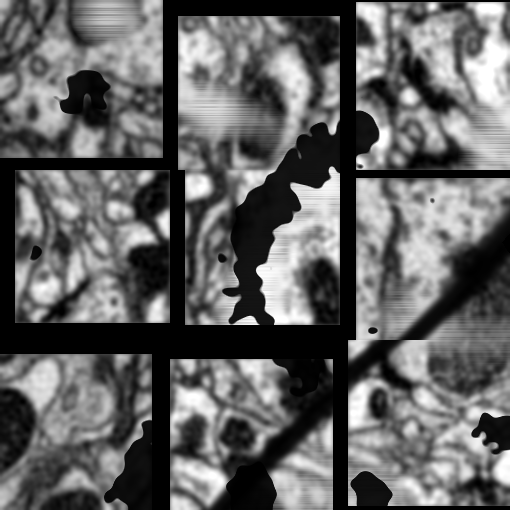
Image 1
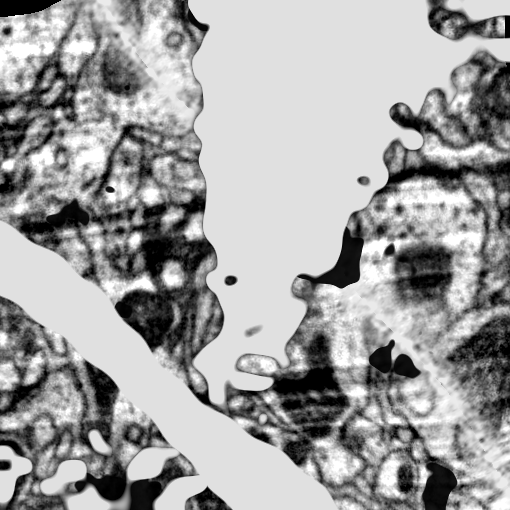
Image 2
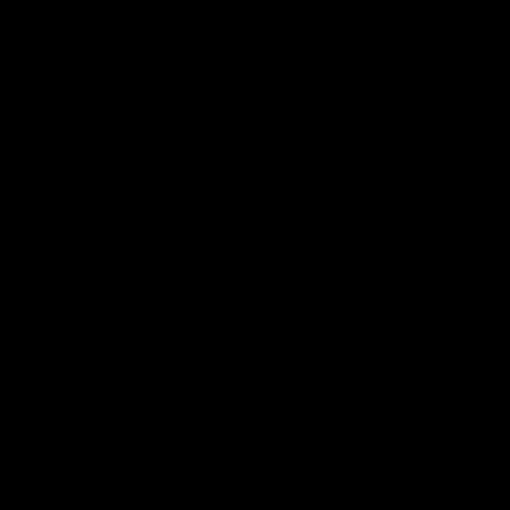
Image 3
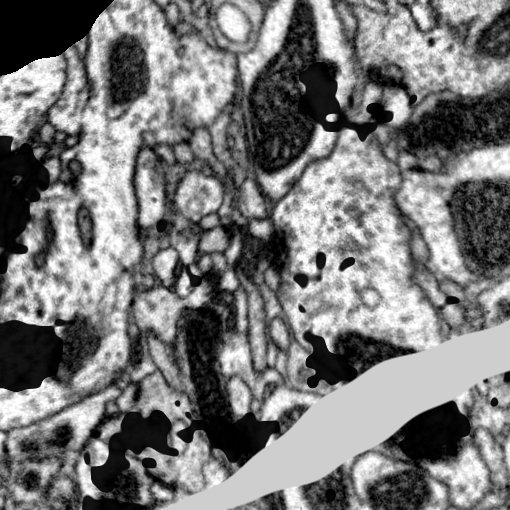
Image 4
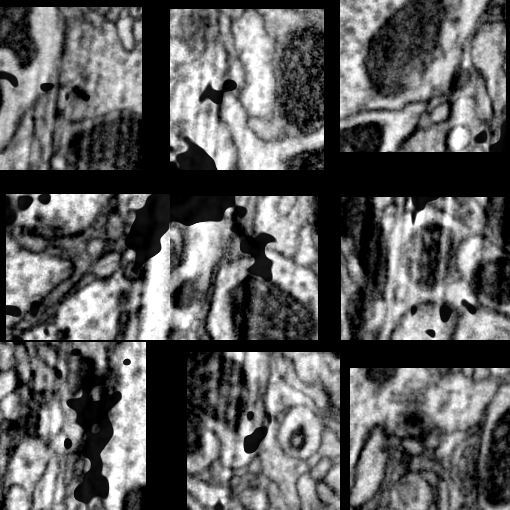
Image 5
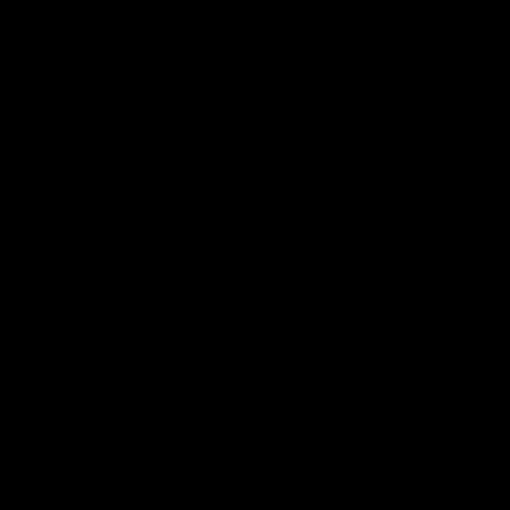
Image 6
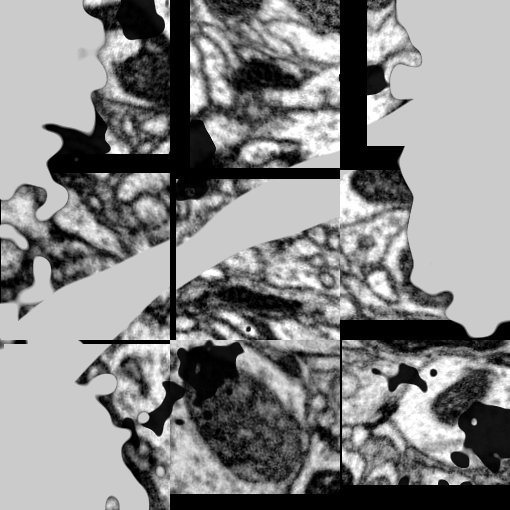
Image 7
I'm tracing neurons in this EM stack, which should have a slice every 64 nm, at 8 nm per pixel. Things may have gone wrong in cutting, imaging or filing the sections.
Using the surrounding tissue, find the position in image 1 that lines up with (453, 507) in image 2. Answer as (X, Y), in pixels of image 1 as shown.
(435, 426)

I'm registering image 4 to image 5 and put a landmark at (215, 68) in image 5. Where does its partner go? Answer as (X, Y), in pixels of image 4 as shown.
(386, 234)

